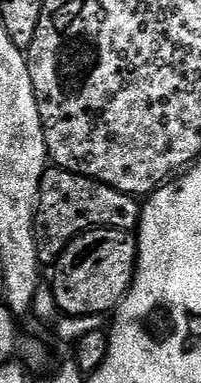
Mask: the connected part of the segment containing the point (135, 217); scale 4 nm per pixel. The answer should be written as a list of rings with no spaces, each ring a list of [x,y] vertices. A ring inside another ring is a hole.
[[[50,166],[41,178],[41,202],[37,204],[35,217],[35,245],[39,261],[42,265],[56,264],[74,237],[97,227],[136,232],[141,222],[141,209],[142,204],[136,195],[128,195],[62,167]]]

